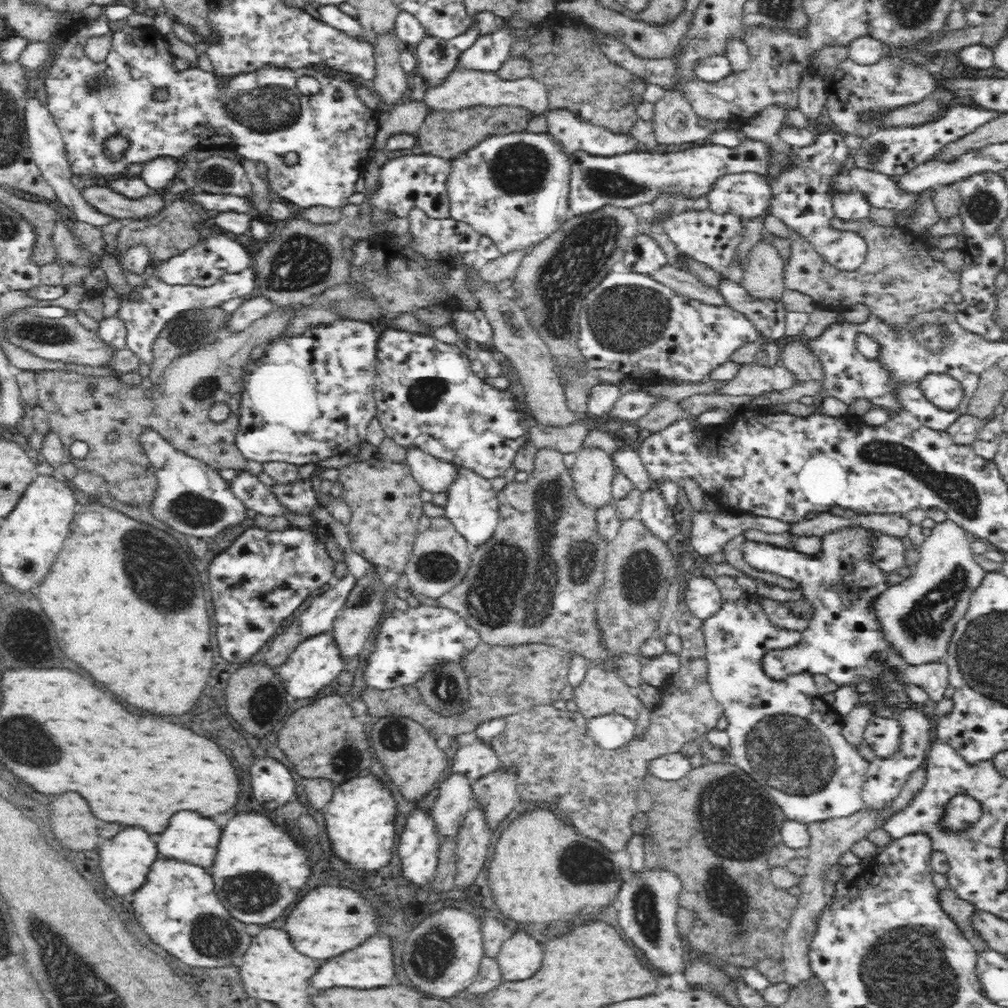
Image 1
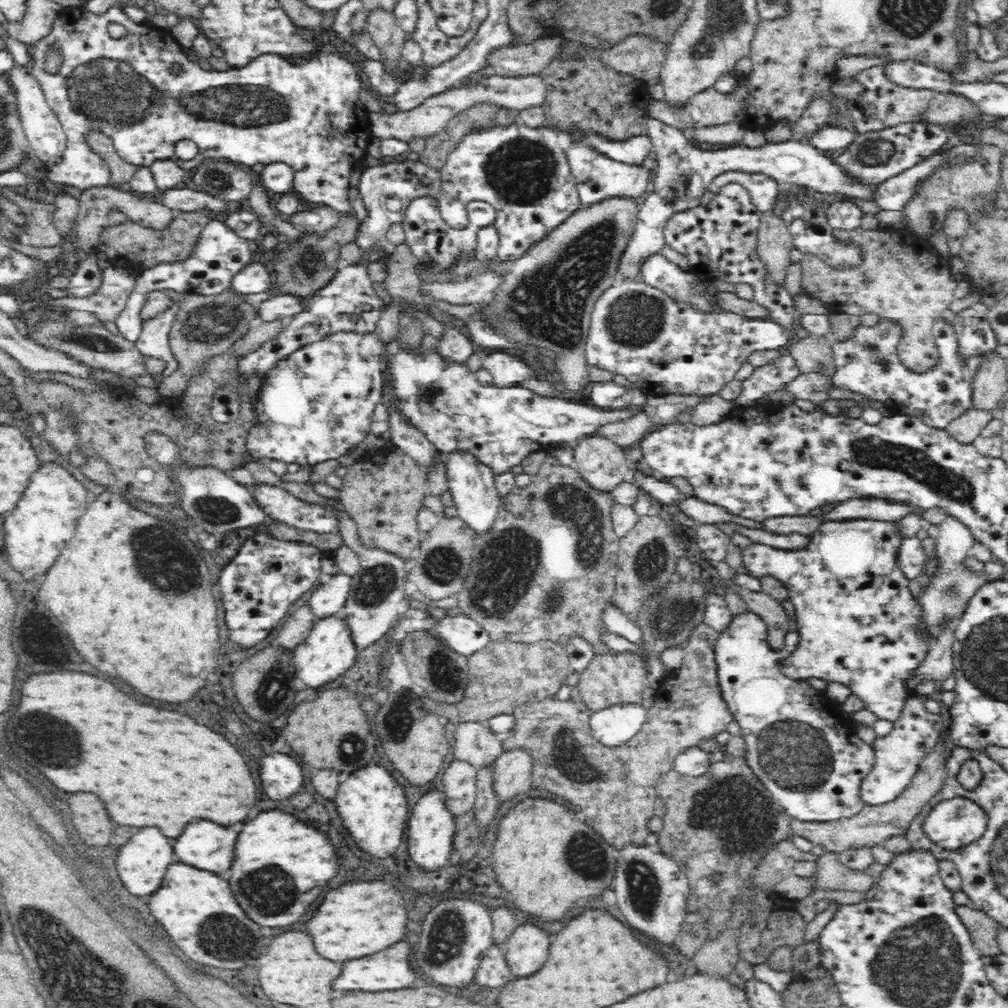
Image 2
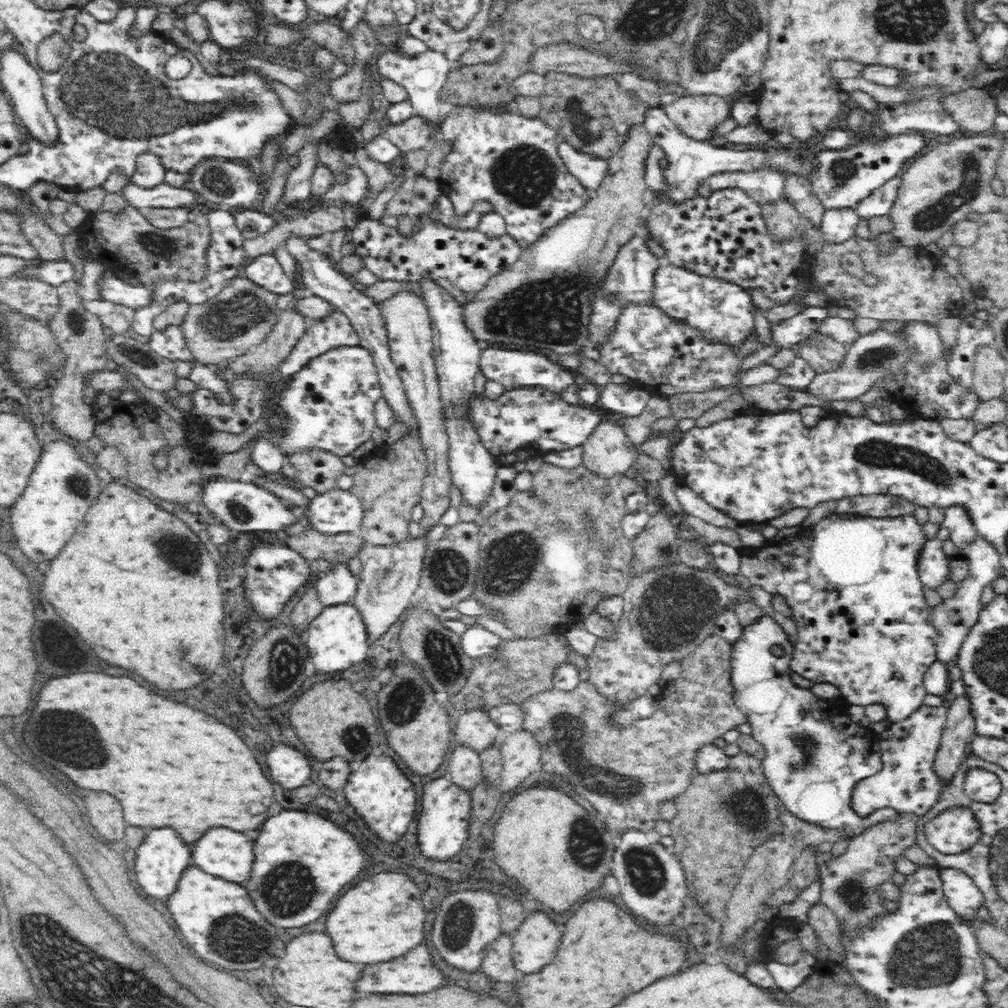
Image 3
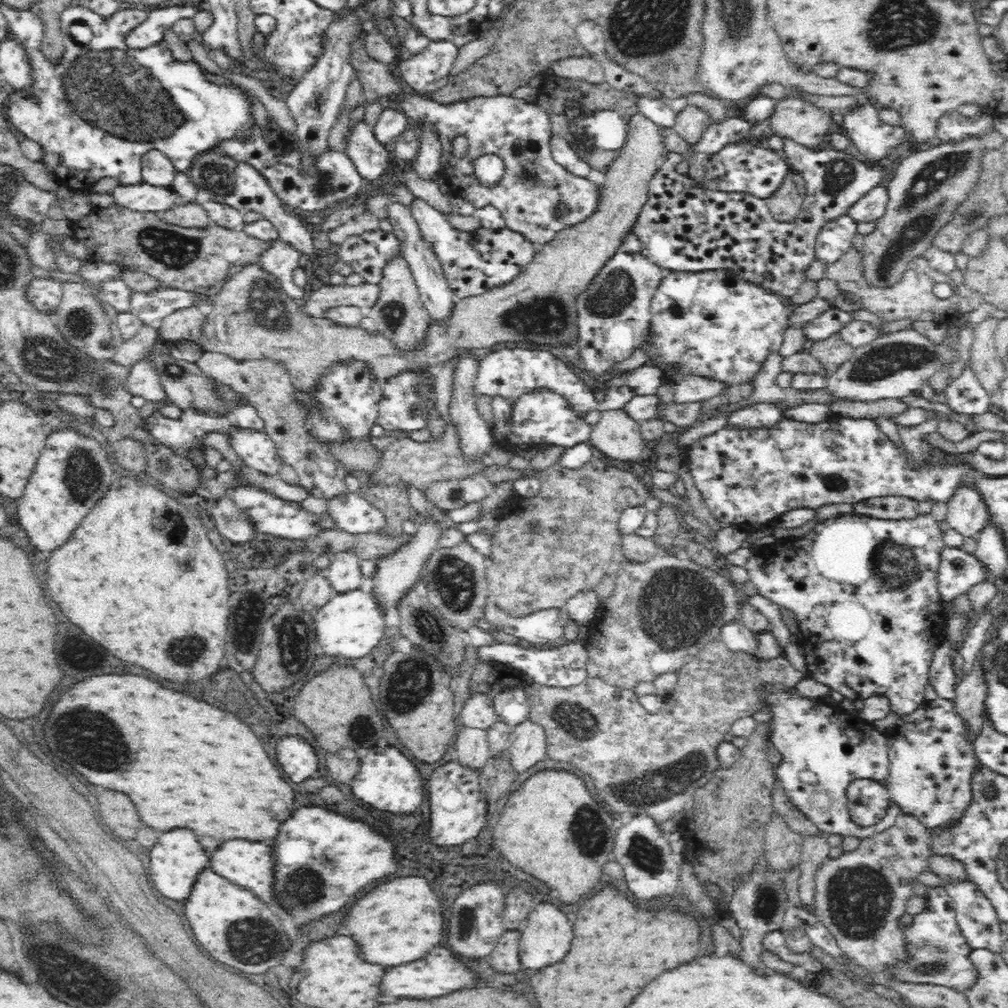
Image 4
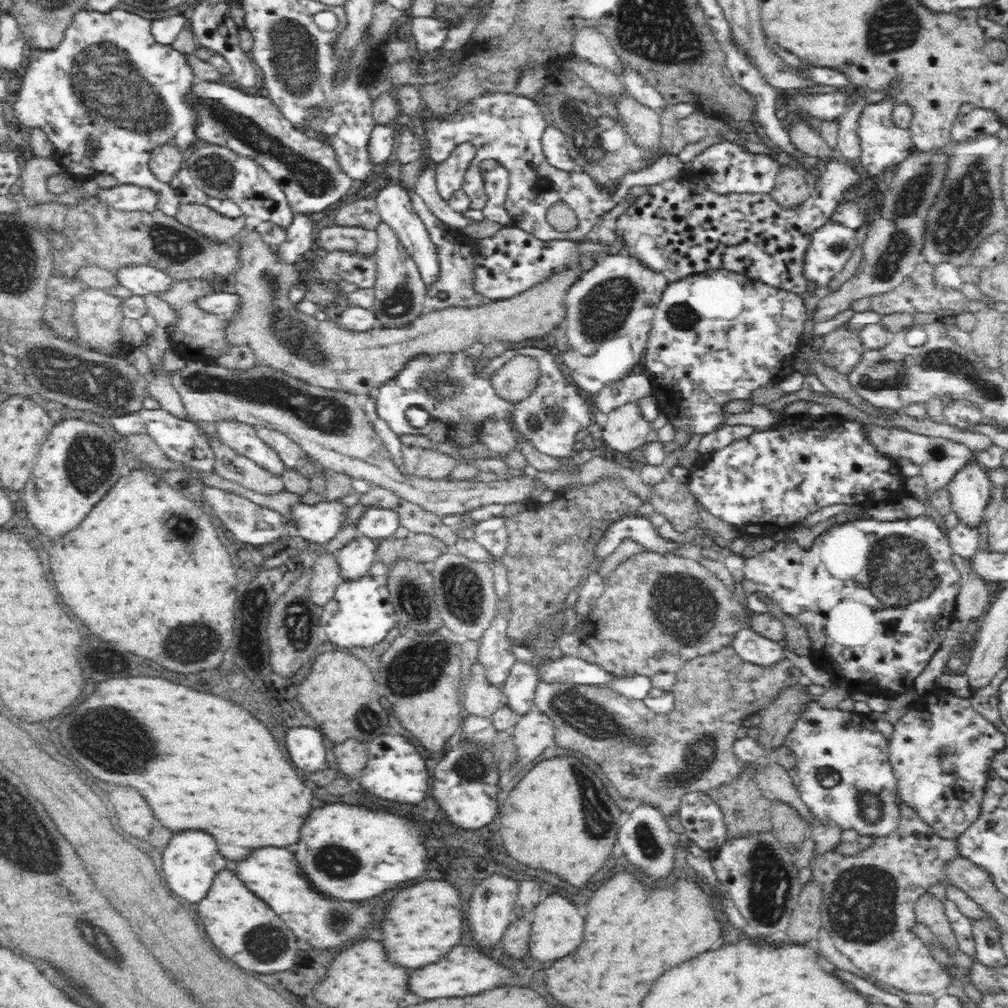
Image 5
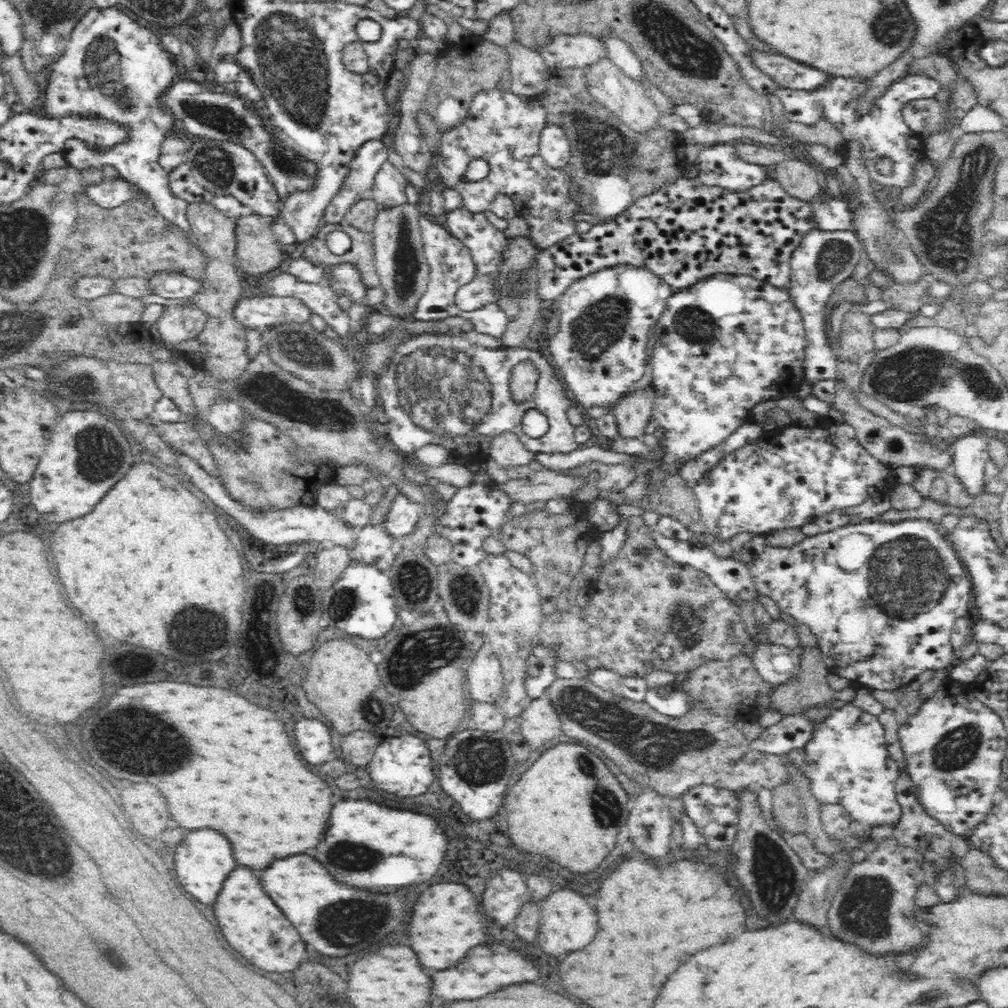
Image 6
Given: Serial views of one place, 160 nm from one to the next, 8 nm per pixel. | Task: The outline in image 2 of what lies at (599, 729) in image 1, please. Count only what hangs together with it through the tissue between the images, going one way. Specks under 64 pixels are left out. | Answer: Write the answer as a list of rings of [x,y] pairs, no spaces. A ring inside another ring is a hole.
[[[642,703],[615,704],[593,711],[590,718],[592,733],[602,744],[623,745],[642,728],[649,712]]]

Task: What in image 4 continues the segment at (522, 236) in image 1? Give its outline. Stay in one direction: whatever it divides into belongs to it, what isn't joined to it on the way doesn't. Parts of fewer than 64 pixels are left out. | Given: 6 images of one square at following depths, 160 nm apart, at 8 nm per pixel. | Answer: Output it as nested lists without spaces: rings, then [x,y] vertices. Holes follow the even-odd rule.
[[[409,91],[402,95],[400,101],[403,113],[412,127],[429,126],[437,141],[441,144],[441,170],[449,179],[452,197],[462,197],[470,201],[475,208],[484,208],[492,204],[500,209],[504,217],[505,226],[514,232],[523,234],[526,239],[538,245],[551,243],[559,232],[575,227],[594,215],[600,208],[600,194],[603,192],[600,184],[582,176],[571,174],[564,167],[554,162],[551,157],[549,138],[551,132],[551,118],[540,104],[528,103],[522,98],[514,96],[478,96],[455,104],[437,104],[426,96]],[[457,136],[465,136],[470,141],[470,152],[464,158],[454,158],[451,155],[451,142]],[[483,154],[496,154],[504,161],[507,174],[495,188],[482,187],[474,177],[474,159]]]

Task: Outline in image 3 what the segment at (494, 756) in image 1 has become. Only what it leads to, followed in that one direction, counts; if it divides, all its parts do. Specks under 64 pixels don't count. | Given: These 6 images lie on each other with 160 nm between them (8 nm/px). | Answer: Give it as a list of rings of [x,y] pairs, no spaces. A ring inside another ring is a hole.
[[[468,709],[460,712],[453,732],[453,742],[470,745],[478,753],[503,736],[503,731],[490,718],[489,711],[482,709]]]

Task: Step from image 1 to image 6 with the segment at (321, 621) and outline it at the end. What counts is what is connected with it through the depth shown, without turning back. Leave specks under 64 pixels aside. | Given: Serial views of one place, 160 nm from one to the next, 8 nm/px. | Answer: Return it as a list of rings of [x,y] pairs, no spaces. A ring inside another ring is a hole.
[[[383,523],[360,528],[356,539],[356,546],[351,549],[350,559],[354,562],[375,564],[382,554],[391,549],[394,539],[387,532]]]

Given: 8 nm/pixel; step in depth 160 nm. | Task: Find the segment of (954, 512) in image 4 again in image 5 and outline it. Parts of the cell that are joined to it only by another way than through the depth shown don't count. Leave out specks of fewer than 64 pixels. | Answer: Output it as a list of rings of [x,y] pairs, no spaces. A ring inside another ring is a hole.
[[[978,462],[966,463],[947,484],[954,512],[960,523],[971,528],[981,526],[990,500],[992,482],[987,468]]]

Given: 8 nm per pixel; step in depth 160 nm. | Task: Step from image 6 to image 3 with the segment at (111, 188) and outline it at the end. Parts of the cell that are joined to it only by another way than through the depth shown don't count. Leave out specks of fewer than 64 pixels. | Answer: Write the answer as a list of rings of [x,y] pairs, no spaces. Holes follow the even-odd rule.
[[[130,183],[120,193],[130,206],[139,210],[196,207],[194,192],[190,187],[176,188],[163,183],[152,188],[144,188]]]

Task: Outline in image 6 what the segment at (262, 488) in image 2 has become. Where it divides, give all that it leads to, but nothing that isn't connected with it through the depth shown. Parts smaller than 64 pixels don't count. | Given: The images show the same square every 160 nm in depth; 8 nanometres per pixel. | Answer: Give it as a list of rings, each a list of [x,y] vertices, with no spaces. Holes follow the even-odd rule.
[[[400,492],[392,502],[383,524],[391,536],[403,539],[415,531],[421,513],[422,503]]]

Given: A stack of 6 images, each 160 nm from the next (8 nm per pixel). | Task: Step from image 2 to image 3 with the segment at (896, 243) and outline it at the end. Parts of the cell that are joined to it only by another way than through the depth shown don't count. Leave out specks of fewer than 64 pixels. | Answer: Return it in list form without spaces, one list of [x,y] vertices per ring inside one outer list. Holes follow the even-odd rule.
[[[856,236],[846,240],[844,244],[826,244],[820,248],[820,252],[814,254],[815,262],[811,264],[812,281],[809,282],[812,288],[819,288],[827,296],[827,306],[842,306],[851,310],[855,317],[868,318],[882,321],[922,322],[936,326],[942,318],[957,316],[962,313],[963,301],[960,294],[932,294],[932,263],[933,257],[923,249],[898,248],[891,256],[880,256],[876,250],[876,244],[871,239],[864,240]],[[846,252],[854,252],[863,260],[864,268],[868,274],[875,274],[878,277],[876,286],[865,286],[862,280],[854,277],[841,267],[840,258]]]

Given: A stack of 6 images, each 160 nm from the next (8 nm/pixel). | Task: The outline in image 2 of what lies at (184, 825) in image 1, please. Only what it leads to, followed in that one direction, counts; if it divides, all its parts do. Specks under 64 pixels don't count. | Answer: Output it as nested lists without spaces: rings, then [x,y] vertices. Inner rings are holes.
[[[200,820],[192,824],[184,836],[174,840],[177,862],[213,873],[231,870],[242,830],[242,824],[222,828],[208,820]]]

